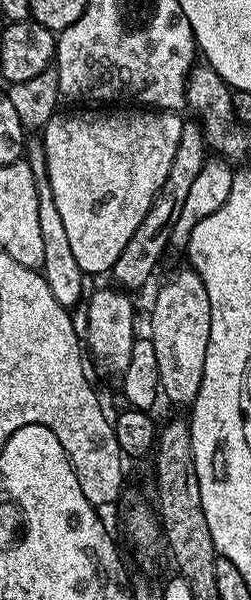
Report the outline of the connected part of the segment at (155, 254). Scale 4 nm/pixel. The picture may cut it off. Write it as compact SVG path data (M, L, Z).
M196 121L186 122L181 128L179 137L179 149L175 149L175 158L171 161L171 169L167 169L167 181L155 193L151 201L151 209L139 221L139 229L131 233L131 241L123 245L123 253L115 261L111 272L112 282L118 288L126 292L134 293L153 275L153 270L161 263L165 251L169 247L169 238L171 229L175 229L175 221L179 221L179 213L183 213L183 205L189 194L195 176L199 174L199 169L203 169L207 158L207 144L205 142L205 133L201 129L201 124Z

